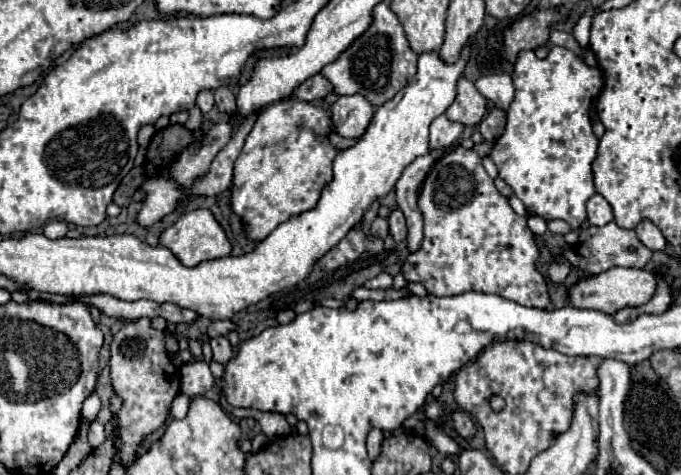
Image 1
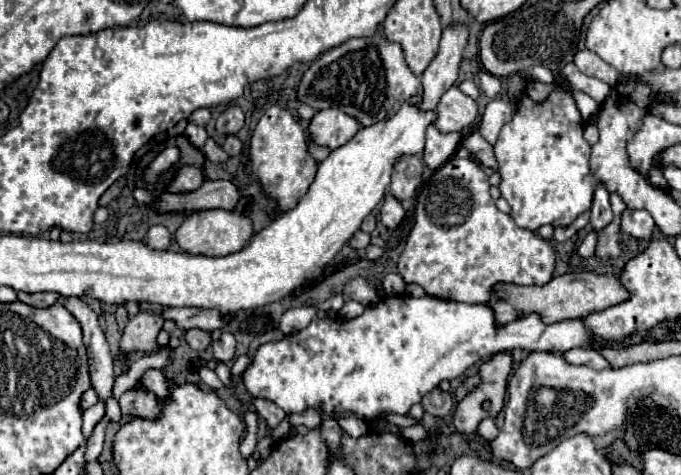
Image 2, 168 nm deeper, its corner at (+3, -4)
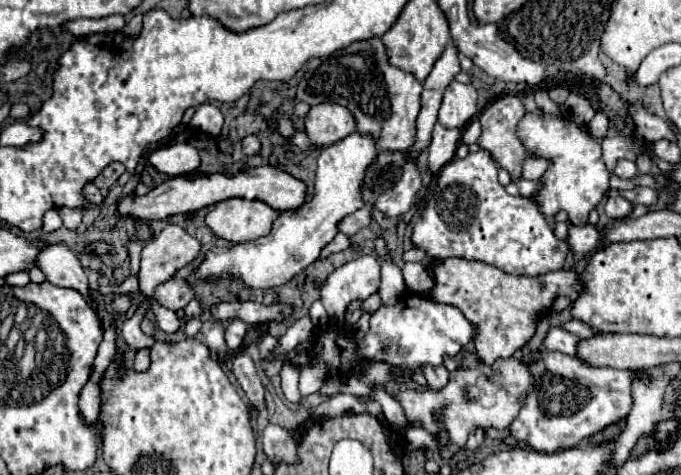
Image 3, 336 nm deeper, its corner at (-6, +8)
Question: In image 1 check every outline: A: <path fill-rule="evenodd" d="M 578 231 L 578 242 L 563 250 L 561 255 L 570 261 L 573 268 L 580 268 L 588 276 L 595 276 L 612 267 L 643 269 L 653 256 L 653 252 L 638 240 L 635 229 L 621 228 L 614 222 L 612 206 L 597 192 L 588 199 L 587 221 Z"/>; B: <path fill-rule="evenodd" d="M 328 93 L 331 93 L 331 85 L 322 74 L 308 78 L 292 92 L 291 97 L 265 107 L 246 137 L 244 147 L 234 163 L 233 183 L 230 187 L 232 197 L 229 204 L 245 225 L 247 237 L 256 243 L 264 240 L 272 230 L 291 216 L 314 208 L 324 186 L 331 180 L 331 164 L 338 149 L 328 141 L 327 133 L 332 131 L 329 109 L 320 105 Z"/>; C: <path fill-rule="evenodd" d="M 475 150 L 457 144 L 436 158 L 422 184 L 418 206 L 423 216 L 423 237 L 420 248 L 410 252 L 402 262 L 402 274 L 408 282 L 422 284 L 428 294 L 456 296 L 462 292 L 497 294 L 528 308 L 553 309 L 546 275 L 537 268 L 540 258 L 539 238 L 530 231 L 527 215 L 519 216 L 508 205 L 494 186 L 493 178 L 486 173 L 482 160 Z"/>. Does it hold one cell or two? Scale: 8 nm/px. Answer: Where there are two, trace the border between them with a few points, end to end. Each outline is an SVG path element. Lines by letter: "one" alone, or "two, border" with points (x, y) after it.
A: two, border (613, 221), (609, 221), (601, 226), (586, 224)
B: two, border (291, 97), (305, 101), (319, 104)
C: one

